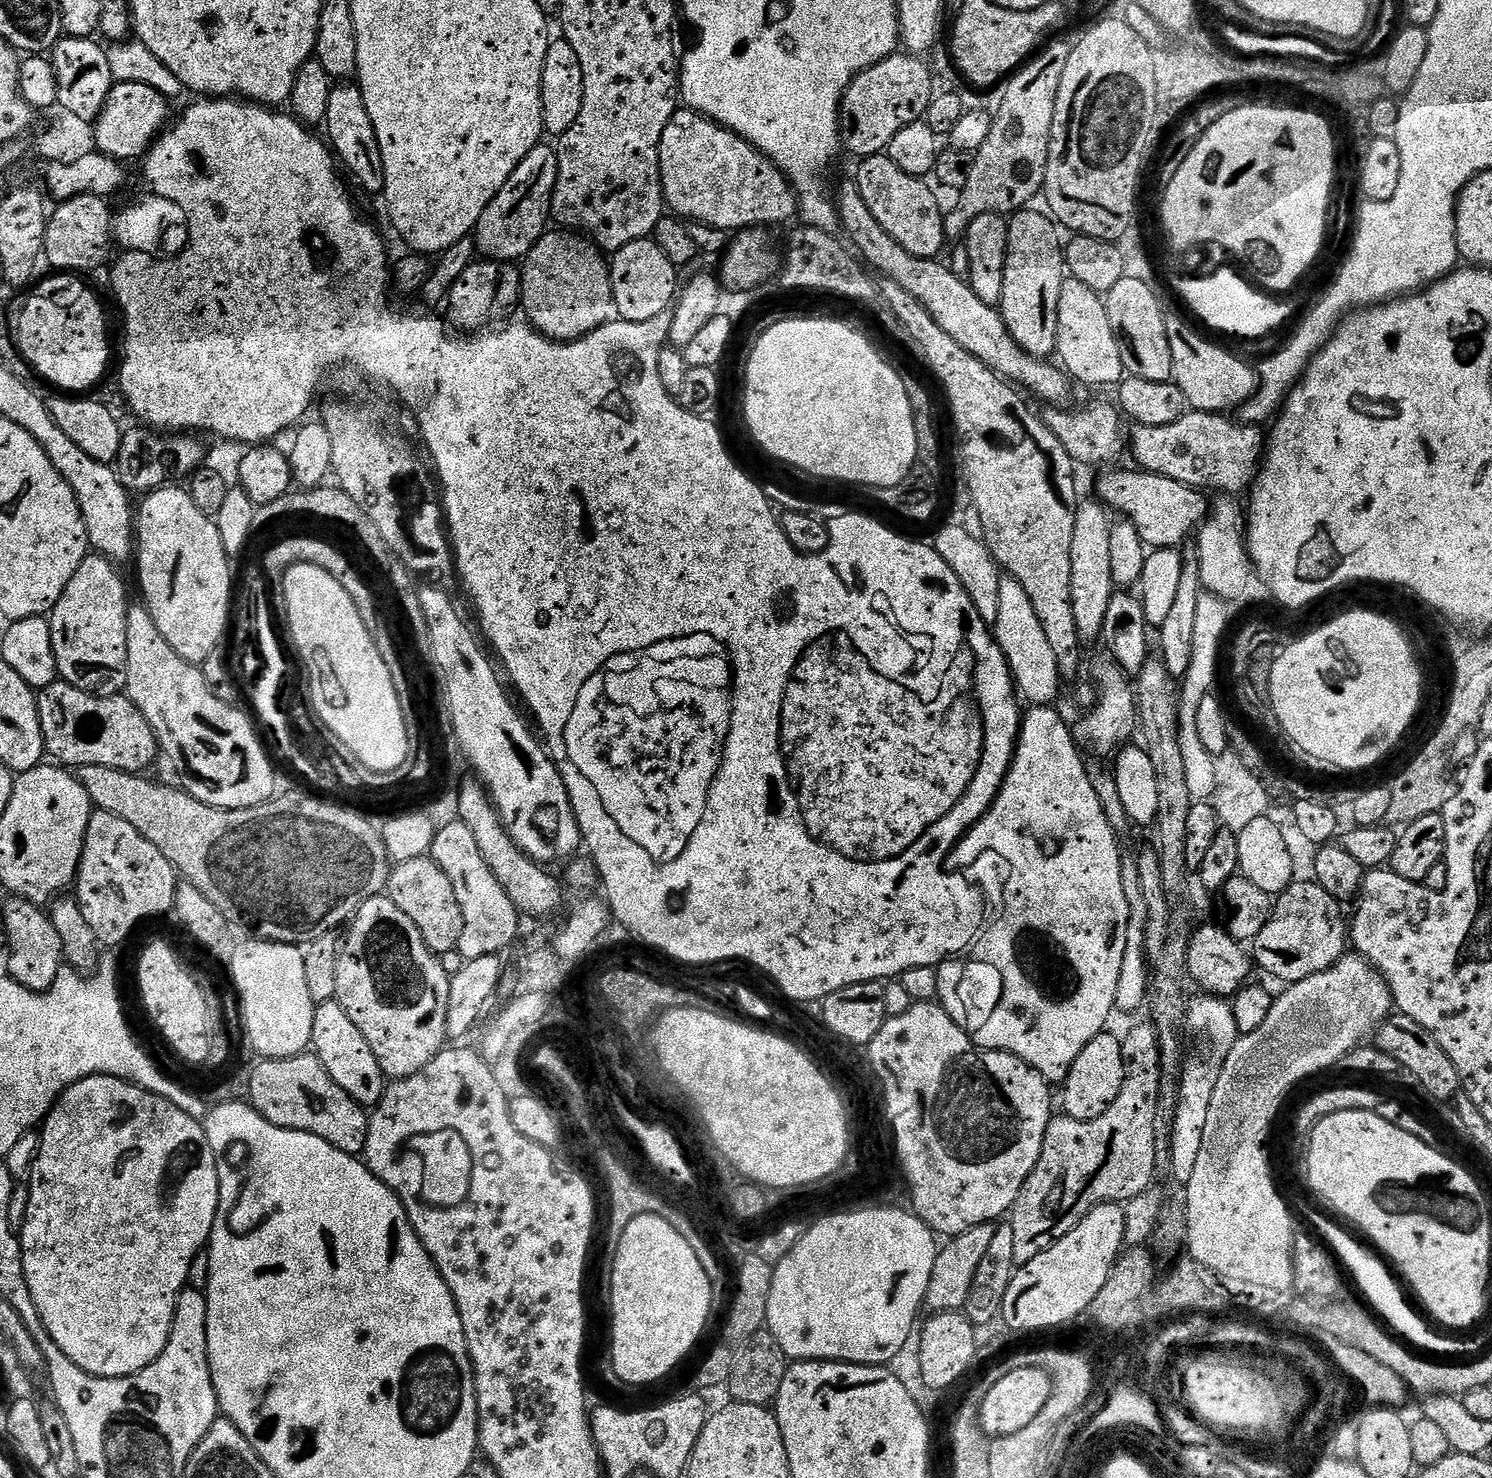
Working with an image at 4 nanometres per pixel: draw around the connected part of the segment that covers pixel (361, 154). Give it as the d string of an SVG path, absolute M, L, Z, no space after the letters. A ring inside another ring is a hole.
M340 82L330 90L330 103L326 106L323 127L328 128L326 140L337 161L352 171L353 178L366 191L383 193L382 149L378 146L378 134L374 134L374 122L370 122L370 110L366 110L366 98L362 98L359 83Z

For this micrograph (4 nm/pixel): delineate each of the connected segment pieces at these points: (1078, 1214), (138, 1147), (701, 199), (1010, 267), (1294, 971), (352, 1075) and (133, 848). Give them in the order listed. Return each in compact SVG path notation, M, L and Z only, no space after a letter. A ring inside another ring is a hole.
M1151 1023L1136 1024L1122 1036L1122 1058L1126 1065L1124 1085L1118 1098L1102 1114L1093 1120L1072 1120L1069 1116L1057 1115L1048 1123L1042 1142L1042 1154L1010 1213L1010 1223L1014 1230L1014 1262L1017 1266L1038 1258L1052 1244L1057 1244L1090 1210L1109 1202L1127 1202L1149 1191L1152 1179L1158 1175L1156 1167L1156 1135L1154 1134L1154 1110L1158 1106L1158 1086L1160 1085L1160 1047L1156 1029Z
M91 1076L71 1084L58 1097L55 1106L48 1111L48 1116L44 1120L39 1132L40 1153L37 1154L36 1161L32 1164L32 1185L28 1188L28 1205L24 1208L24 1225L19 1225L18 1228L20 1245L22 1246L22 1266L26 1270L26 1286L30 1286L30 1298L34 1298L34 1306L38 1310L38 1318L42 1318L42 1326L46 1326L50 1338L54 1338L54 1342L58 1342L62 1354L66 1354L66 1358L70 1358L70 1362L74 1362L79 1368L90 1373L91 1376L101 1376L102 1378L133 1376L138 1374L138 1370L146 1370L146 1366L150 1366L150 1362L154 1362L154 1358L158 1358L158 1354L162 1354L162 1350L166 1350L166 1342L174 1322L174 1310L178 1302L178 1294L186 1287L188 1282L190 1262L194 1262L196 1255L205 1251L208 1239L212 1236L214 1218L218 1214L220 1175L216 1169L216 1159L214 1158L214 1150L209 1133L205 1131L201 1121L190 1118L190 1114L178 1110L178 1106L174 1106L174 1102L166 1102L166 1098L162 1098L158 1094L150 1094L145 1088L139 1088L138 1085L127 1080L119 1080L117 1076Z
M691 110L676 111L662 130L660 181L664 187L667 207L677 217L688 222L708 224L711 228L743 230L757 226L773 226L772 224L780 224L791 216L795 217L798 212L798 201L792 185L770 160L729 128L723 128L720 124L707 120L699 112Z
M1018 211L1008 220L1006 274L998 307L1014 342L1030 354L1048 358L1055 353L1058 338L1058 298L1066 279L1064 248L1053 217L1030 211Z
M1297 879L1275 897L1270 922L1262 934L1251 941L1250 952L1255 963L1276 980L1292 985L1334 966L1345 955L1350 944L1350 928L1341 901L1335 900L1321 884L1311 879ZM1345 947L1345 948L1344 948Z
M334 999L325 1004L316 1005L314 1014L314 1030L311 1047L314 1055L326 1066L326 1074L354 1098L354 1102L365 1106L375 1106L384 1097L386 1077L382 1066L378 1066L378 1058L374 1058L374 1050L370 1050L370 1042L362 1038L362 1030L350 1022L350 1014L342 1010L342 1006Z
M93 811L76 871L74 897L96 935L97 945L112 948L122 943L143 920L167 912L169 915L176 907L177 883L176 867L154 842L146 842L130 822L109 812Z

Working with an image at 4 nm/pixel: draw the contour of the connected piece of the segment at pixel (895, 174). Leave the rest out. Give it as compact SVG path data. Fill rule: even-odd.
M886 154L869 156L859 165L854 179L867 208L883 229L915 257L939 257L946 243L944 212L940 210L940 204L928 182L899 170Z

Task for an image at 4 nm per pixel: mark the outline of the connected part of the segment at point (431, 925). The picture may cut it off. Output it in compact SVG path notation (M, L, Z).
M427 855L395 865L388 874L386 895L398 910L402 910L402 914L406 914L406 918L410 918L410 922L414 922L414 926L418 926L418 934L422 934L422 942L426 942L430 951L445 954L459 949L464 923L458 898L454 898L450 878L446 878L446 874L442 874L440 867Z

